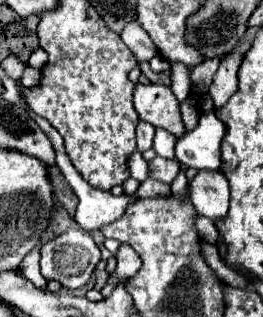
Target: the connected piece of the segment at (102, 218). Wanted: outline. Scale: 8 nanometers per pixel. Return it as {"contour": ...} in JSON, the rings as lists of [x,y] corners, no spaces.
{"contour":[[[32,114],[32,118],[36,120],[38,126],[40,126],[50,139],[56,153],[56,164],[58,164],[58,168],[62,170],[62,174],[64,174],[64,178],[68,180],[68,184],[74,188],[78,200],[80,200],[80,202],[78,202],[78,208],[76,208],[76,214],[74,214],[74,220],[78,222],[78,226],[80,226],[82,230],[86,230],[86,232],[94,232],[94,230],[100,230],[100,228],[106,226],[106,224],[112,224],[112,222],[118,220],[120,216],[124,216],[128,204],[134,204],[134,200],[138,200],[138,196],[128,196],[128,194],[114,196],[114,194],[110,194],[110,192],[92,188],[88,182],[82,180],[82,176],[80,176],[78,172],[74,172],[74,166],[70,164],[70,160],[68,160],[68,156],[66,156],[63,138],[57,130],[53,128],[45,118],[40,118],[40,116],[36,116],[36,114]]]}

